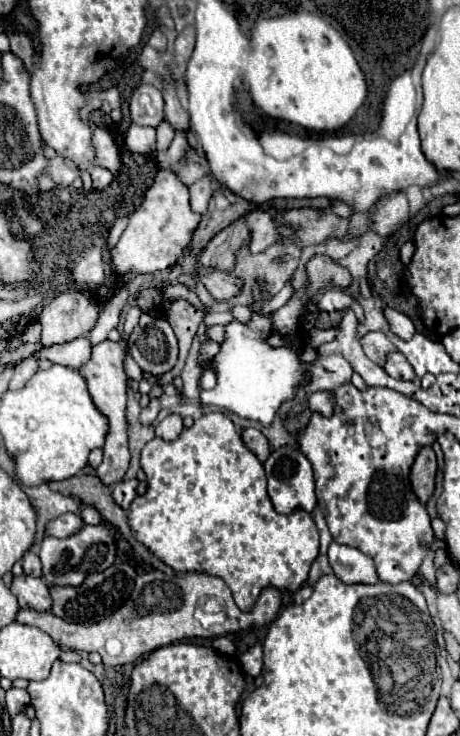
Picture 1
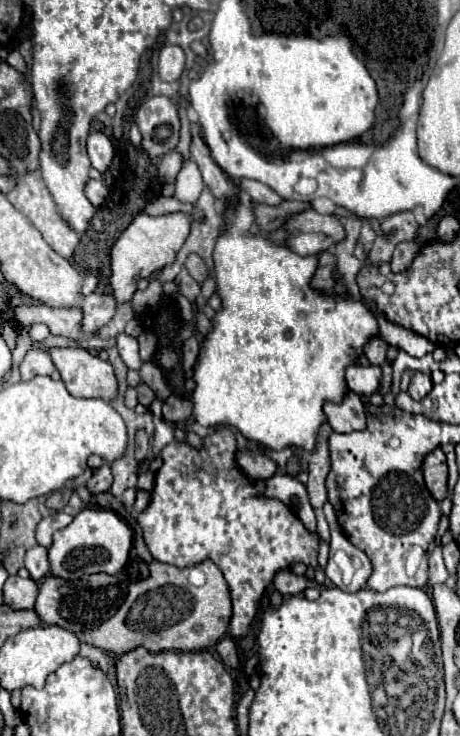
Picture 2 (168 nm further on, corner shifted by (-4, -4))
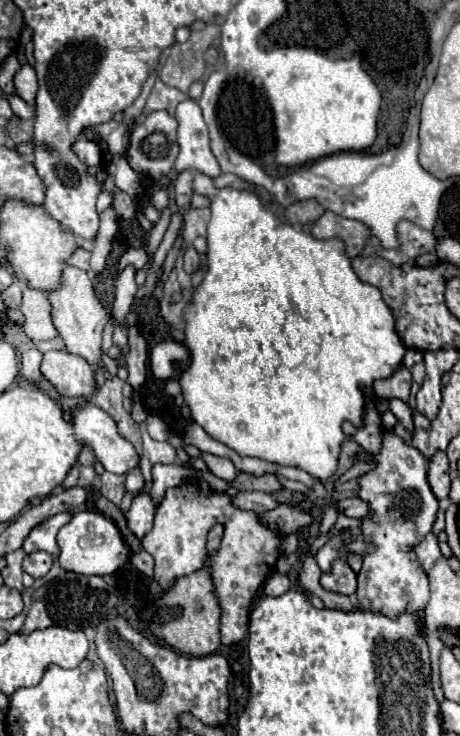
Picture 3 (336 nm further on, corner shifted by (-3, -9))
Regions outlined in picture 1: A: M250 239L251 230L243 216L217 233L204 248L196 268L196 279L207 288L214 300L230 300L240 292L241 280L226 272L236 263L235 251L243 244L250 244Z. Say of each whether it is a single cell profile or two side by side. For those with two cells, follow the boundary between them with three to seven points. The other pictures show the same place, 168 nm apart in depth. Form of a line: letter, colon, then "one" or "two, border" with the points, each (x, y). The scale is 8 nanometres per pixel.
A: two, border (198, 266), (204, 265), (208, 268), (218, 268), (225, 272)

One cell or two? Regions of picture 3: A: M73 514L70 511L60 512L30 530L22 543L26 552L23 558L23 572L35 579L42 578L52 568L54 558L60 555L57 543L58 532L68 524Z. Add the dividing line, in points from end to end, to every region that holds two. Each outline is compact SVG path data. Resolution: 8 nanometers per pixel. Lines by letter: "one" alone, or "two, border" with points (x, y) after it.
A: two, border (26, 554), (31, 551), (43, 550), (53, 558)

